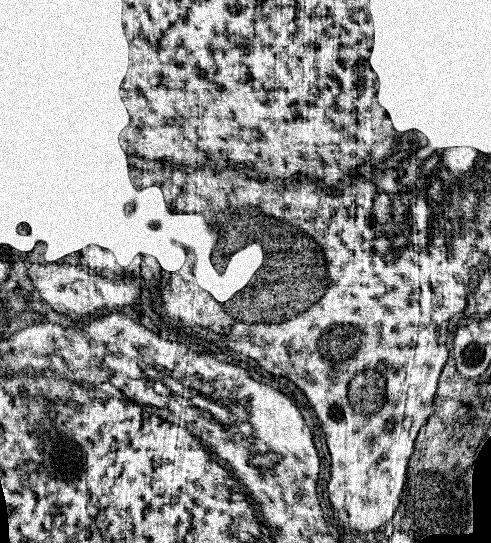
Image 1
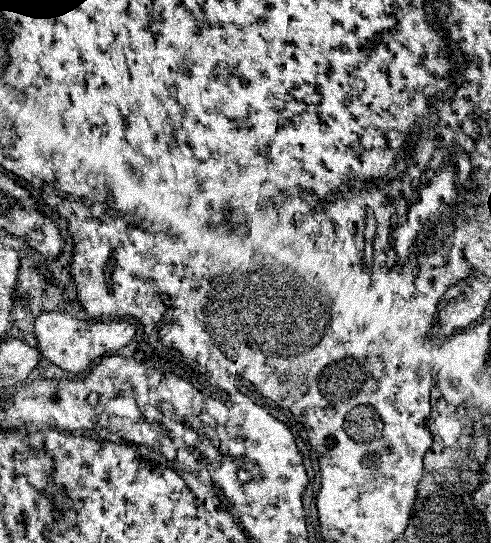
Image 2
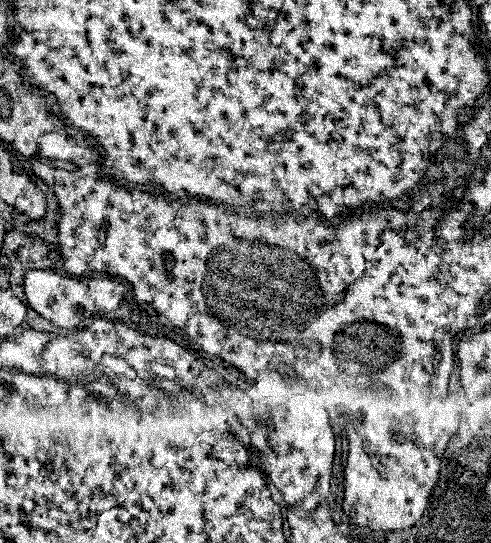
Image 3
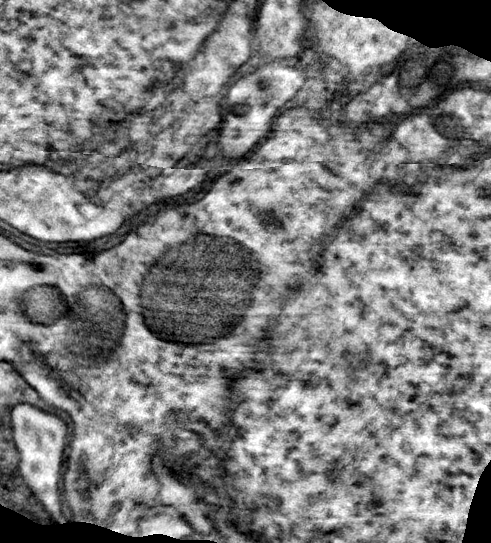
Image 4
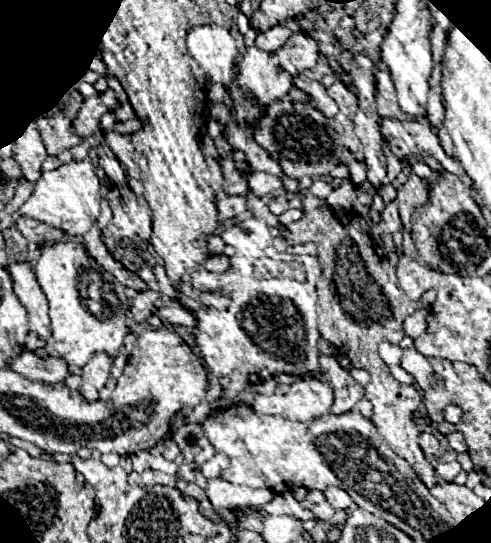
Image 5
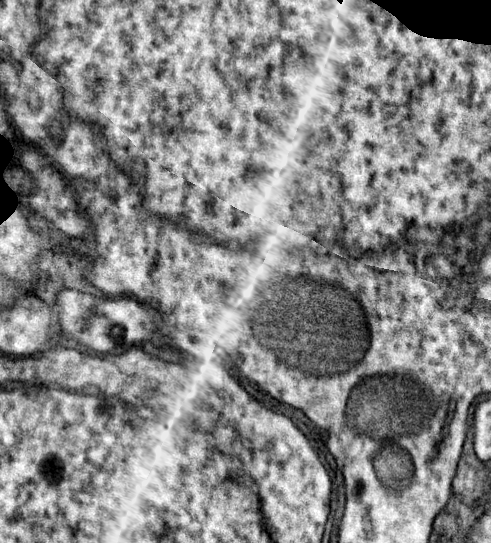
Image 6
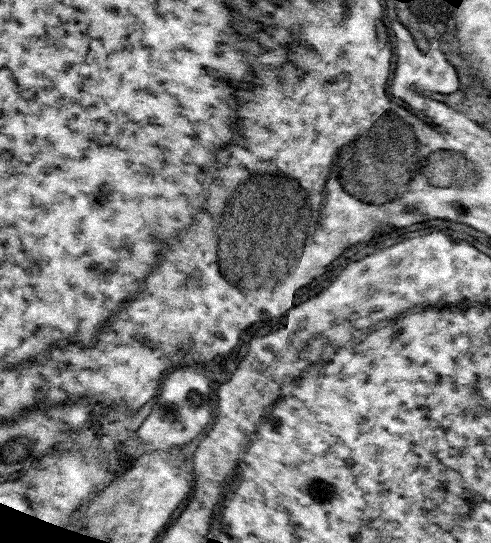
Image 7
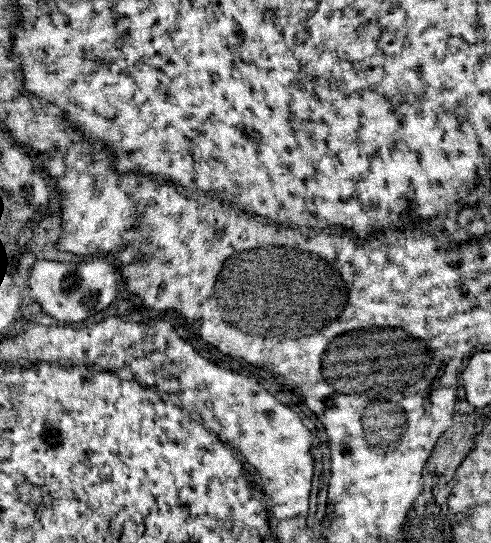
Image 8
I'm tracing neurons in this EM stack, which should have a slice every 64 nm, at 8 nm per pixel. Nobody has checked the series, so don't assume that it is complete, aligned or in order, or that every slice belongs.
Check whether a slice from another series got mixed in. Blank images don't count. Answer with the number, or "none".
5

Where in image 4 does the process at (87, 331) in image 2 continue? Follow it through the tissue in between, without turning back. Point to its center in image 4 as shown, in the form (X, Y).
(255, 99)

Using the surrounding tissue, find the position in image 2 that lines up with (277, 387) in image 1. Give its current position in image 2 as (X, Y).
(273, 413)

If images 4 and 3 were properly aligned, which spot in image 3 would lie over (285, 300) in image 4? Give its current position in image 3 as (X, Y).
(242, 220)

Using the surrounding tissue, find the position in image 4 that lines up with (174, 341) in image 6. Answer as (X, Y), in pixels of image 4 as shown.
(204, 163)

